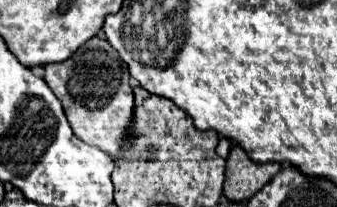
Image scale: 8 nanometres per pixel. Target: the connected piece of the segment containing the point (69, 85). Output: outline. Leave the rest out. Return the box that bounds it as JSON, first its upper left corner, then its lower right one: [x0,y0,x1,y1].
[45,45,133,159]

